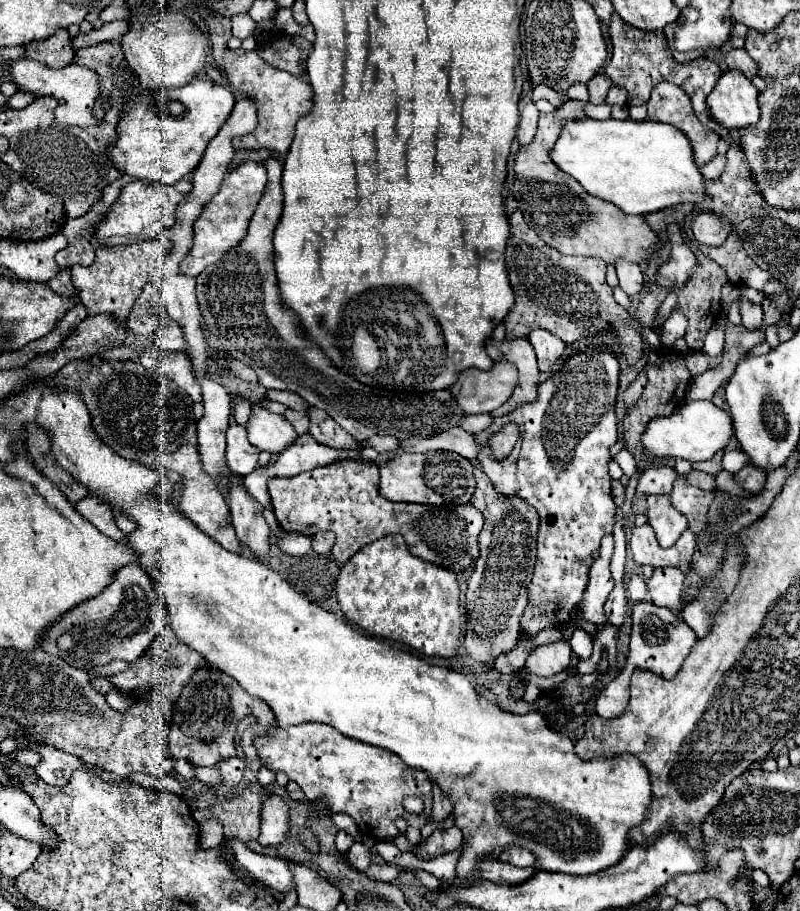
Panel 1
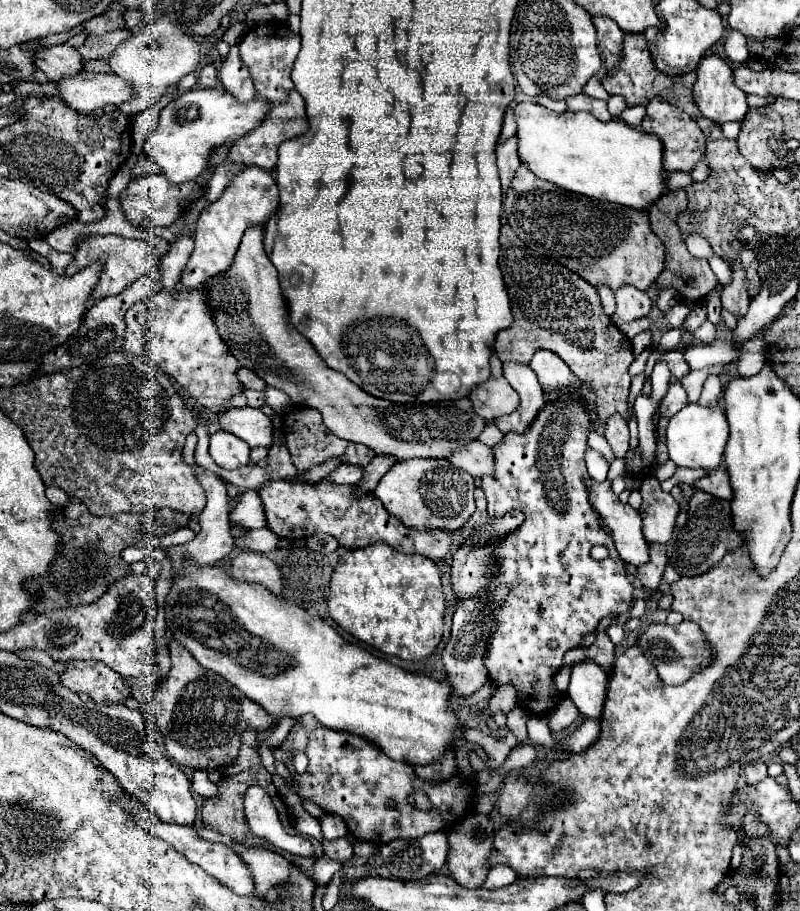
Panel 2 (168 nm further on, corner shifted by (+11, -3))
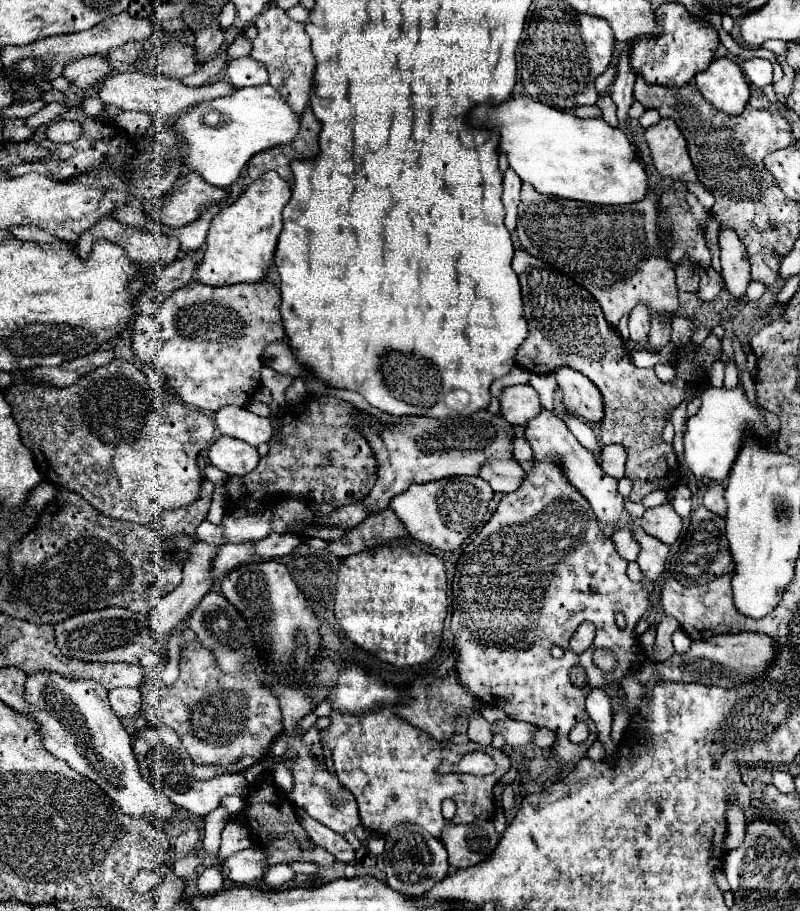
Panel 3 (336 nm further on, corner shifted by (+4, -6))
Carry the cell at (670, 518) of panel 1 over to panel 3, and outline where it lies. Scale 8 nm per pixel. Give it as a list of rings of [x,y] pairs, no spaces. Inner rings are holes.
[[[671,503],[651,507],[645,511],[645,515],[639,519],[639,525],[649,533],[651,537],[663,541],[665,545],[673,545],[681,533],[681,517],[675,513]]]

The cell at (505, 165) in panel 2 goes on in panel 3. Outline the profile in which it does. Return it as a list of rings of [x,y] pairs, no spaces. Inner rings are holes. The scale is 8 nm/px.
[[[507,169],[503,175],[503,205],[505,205],[505,225],[509,231],[515,229],[515,219],[517,219],[517,203],[519,203],[519,189],[521,189],[521,179],[513,169]]]

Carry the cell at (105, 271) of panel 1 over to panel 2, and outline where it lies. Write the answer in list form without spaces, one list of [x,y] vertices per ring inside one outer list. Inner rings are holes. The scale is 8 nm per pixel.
[[[88,236],[84,242],[80,242],[80,246],[76,248],[74,260],[66,266],[66,274],[72,276],[74,272],[80,272],[82,268],[90,266],[96,260],[104,260],[104,268],[100,274],[100,282],[94,288],[92,298],[106,298],[106,296],[114,296],[120,294],[128,284],[132,284],[134,280],[138,280],[142,274],[148,274],[154,266],[160,264],[160,254],[156,254],[154,246],[148,240],[134,240],[134,238],[124,238],[124,236]]]

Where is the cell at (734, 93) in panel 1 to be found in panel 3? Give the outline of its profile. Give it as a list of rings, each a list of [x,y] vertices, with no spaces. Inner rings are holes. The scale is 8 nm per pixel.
[[[727,57],[715,59],[705,71],[695,75],[699,93],[727,115],[741,115],[749,103],[749,83],[741,67]]]

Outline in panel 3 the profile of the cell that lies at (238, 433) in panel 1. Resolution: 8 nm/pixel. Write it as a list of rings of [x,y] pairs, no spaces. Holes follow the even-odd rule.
[[[219,437],[209,447],[209,461],[227,475],[245,475],[257,467],[259,453],[245,441],[233,437]]]

